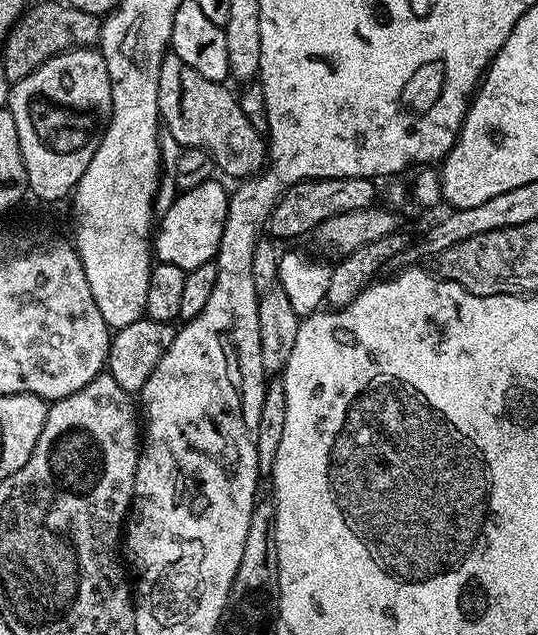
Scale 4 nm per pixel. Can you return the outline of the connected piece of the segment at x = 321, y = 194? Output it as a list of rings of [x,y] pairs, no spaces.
[[[318,177],[315,181],[300,181],[291,186],[286,193],[276,198],[277,206],[269,209],[267,229],[277,237],[301,237],[304,233],[312,234],[323,222],[337,215],[374,208],[377,189],[368,177]]]

